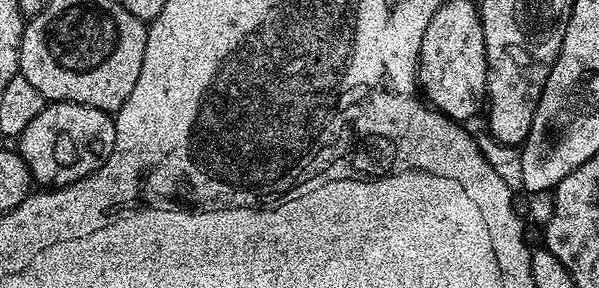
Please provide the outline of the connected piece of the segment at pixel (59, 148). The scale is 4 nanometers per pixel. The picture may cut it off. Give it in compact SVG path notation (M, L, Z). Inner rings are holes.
M51 102L18 136L17 144L36 185L72 184L91 175L113 154L115 122L108 113L84 104Z

